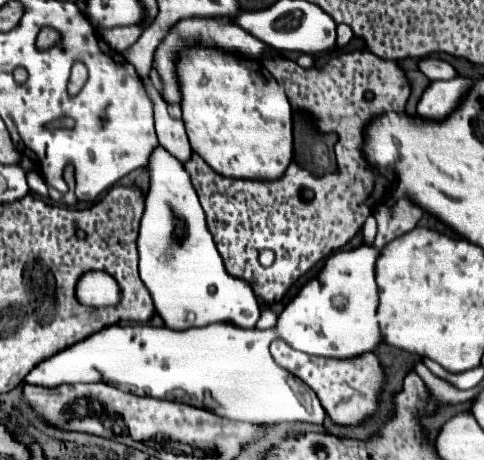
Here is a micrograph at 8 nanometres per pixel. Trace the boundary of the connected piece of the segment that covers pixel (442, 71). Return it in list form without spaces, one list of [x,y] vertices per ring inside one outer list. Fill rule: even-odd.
[[[427,58],[421,62],[421,72],[431,78],[431,80],[449,80],[449,78],[455,78],[459,76],[451,64],[447,60],[437,60],[437,58]],[[449,76],[449,78],[445,78]]]

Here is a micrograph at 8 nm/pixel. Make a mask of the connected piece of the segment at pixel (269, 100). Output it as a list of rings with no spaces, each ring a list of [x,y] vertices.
[[[193,46],[177,60],[181,112],[193,152],[229,178],[279,180],[293,162],[293,110],[281,84],[259,60]]]

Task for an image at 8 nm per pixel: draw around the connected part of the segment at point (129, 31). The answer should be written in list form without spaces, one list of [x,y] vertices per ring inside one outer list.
[[[121,26],[121,28],[101,32],[101,38],[107,40],[107,44],[111,44],[113,50],[123,52],[125,48],[129,48],[139,38],[139,34],[141,34],[141,30],[137,26]]]

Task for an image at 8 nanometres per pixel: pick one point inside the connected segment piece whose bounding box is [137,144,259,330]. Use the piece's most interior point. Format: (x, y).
(183, 270)

